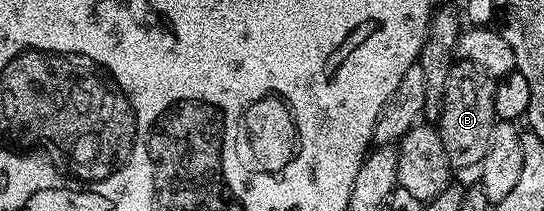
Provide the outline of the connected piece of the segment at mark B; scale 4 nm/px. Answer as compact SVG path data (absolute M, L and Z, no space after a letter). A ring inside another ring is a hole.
M468 62L457 63L449 74L438 119L438 131L453 169L475 169L486 158L490 134L498 122L494 110L495 89L496 80Z

